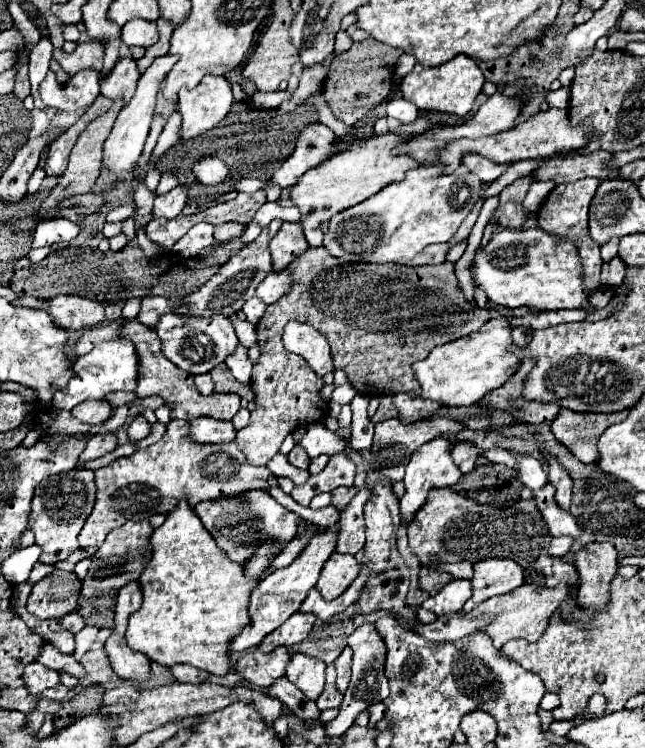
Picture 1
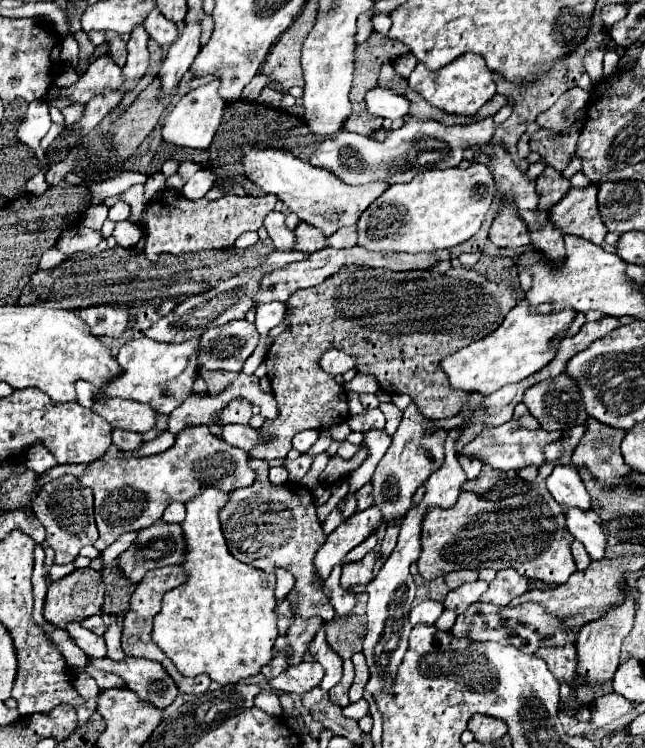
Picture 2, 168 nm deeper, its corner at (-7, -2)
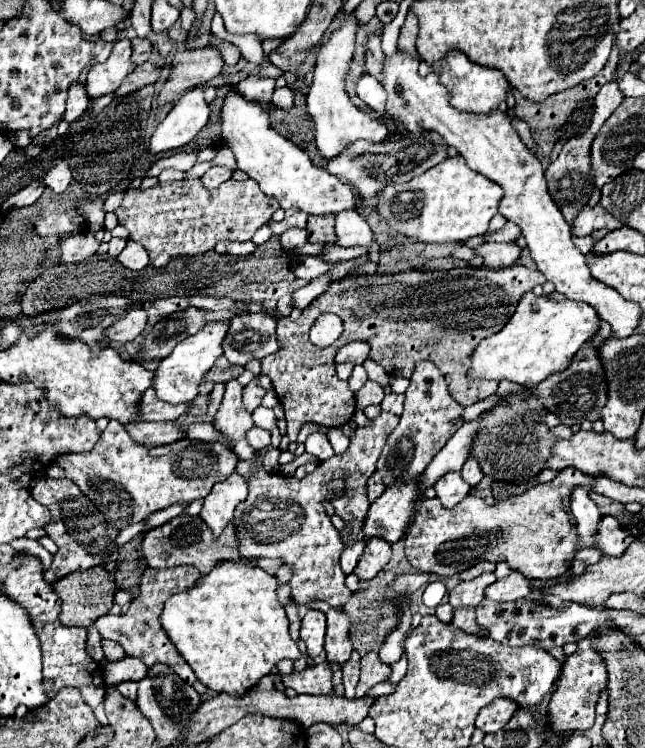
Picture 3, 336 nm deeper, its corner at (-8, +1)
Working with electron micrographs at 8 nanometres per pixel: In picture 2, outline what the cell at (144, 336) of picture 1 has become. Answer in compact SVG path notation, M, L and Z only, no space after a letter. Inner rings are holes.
M234 399L224 411L222 411L222 425L228 423L248 423L252 417L252 403L246 399Z

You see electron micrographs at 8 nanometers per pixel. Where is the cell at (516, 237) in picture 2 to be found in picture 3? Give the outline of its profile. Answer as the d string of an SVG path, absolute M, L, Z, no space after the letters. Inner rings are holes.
M507 222L501 230L493 232L487 242L517 242L517 238L521 236L521 228L517 228L517 224Z

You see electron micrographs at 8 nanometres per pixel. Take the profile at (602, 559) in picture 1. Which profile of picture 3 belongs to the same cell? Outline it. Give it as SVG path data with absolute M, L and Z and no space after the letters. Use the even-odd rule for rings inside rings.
M587 636L585 640L577 642L577 652L567 658L563 664L557 690L551 696L549 702L549 724L557 732L577 732L587 730L595 722L595 704L601 696L601 692L607 686L607 664L601 652L597 652L595 636Z

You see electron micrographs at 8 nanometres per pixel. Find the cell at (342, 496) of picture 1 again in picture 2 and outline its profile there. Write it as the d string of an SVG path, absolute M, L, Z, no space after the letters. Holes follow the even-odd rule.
M364 485L358 493L356 493L356 499L358 499L358 511L362 509L368 509L372 503L374 503L374 497L372 497L372 485Z

